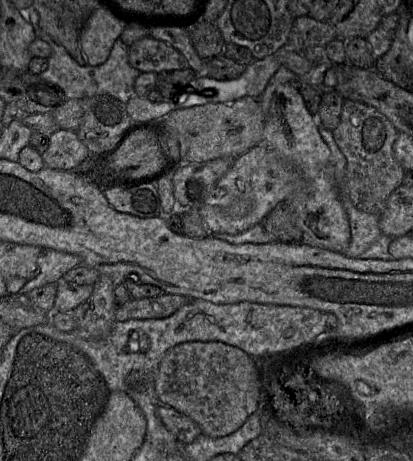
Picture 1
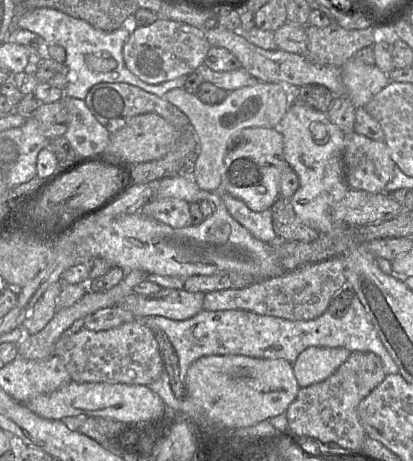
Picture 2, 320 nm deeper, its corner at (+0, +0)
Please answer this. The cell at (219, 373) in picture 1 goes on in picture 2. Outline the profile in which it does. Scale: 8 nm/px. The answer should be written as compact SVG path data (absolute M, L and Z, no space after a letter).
M139 319L109 330L92 331L81 328L75 333L64 335L56 343L54 355L63 360L71 380L76 382L149 386L164 369L154 334Z

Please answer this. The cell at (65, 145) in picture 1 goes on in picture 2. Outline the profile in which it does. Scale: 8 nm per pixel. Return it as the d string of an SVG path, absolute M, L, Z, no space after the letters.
M62 98L68 115L68 128L63 135L79 159L103 151L109 144L110 133L93 117L85 101Z

